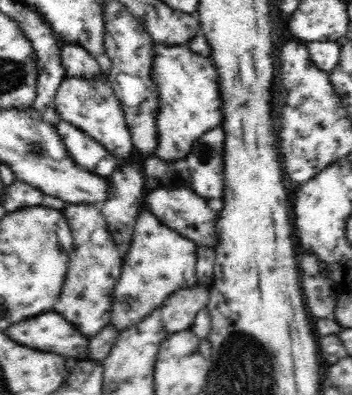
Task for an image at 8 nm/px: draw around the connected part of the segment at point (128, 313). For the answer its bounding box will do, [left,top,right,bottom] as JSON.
[109,208,198,333]

